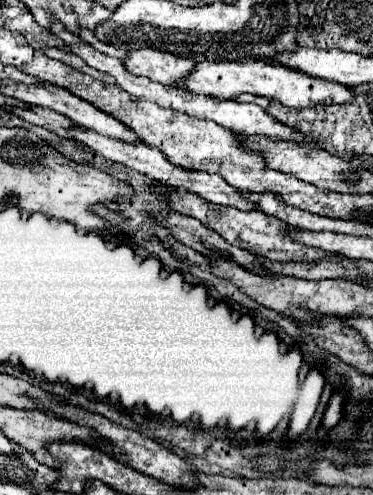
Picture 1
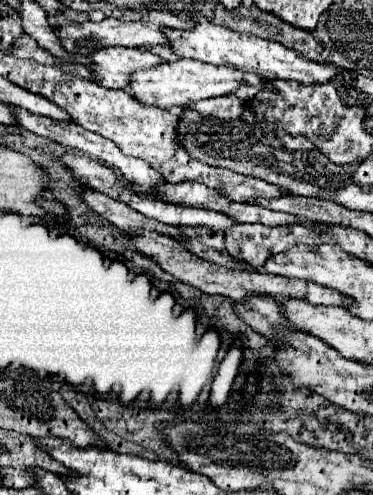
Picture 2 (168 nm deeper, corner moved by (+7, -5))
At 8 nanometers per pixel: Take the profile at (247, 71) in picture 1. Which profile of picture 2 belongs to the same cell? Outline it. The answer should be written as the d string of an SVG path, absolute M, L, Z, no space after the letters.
M178 59L174 63L162 63L154 69L142 69L142 71L132 73L130 93L146 105L170 109L170 107L186 105L186 103L192 103L198 99L228 95L244 85L254 85L258 89L264 89L264 87L272 89L270 81L260 81L260 77L252 77L252 73L244 73L244 71L238 71L232 67L214 67L214 65L206 65L202 61L194 61L194 59Z

